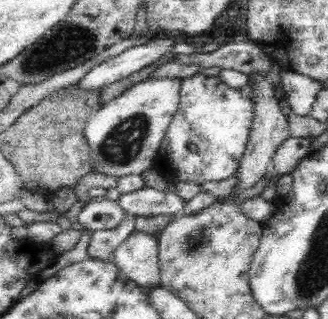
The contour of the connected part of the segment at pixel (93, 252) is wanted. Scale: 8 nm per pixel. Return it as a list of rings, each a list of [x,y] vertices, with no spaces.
[[[126,216],[126,220],[112,230],[96,230],[90,238],[88,244],[88,258],[90,260],[102,260],[108,262],[112,260],[112,254],[116,252],[118,246],[122,246],[122,242],[126,242],[126,238],[136,230],[136,218],[134,216]]]

